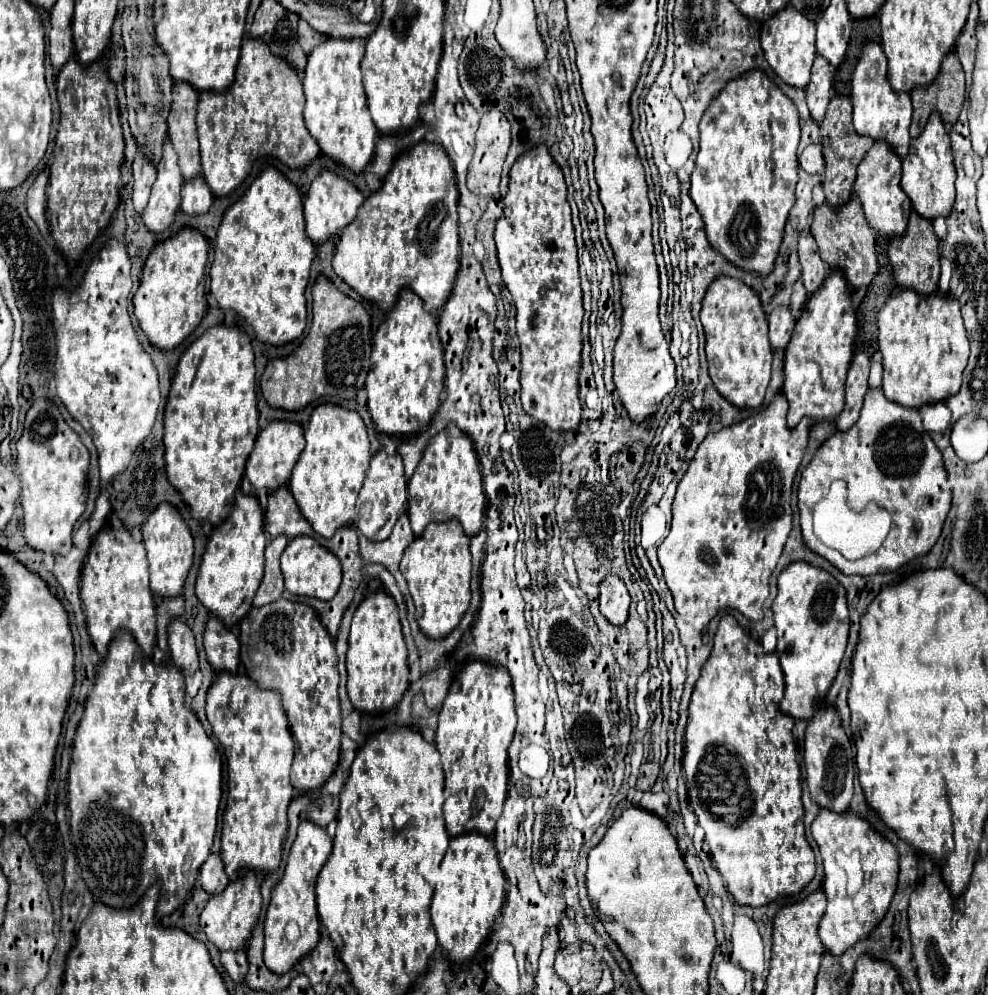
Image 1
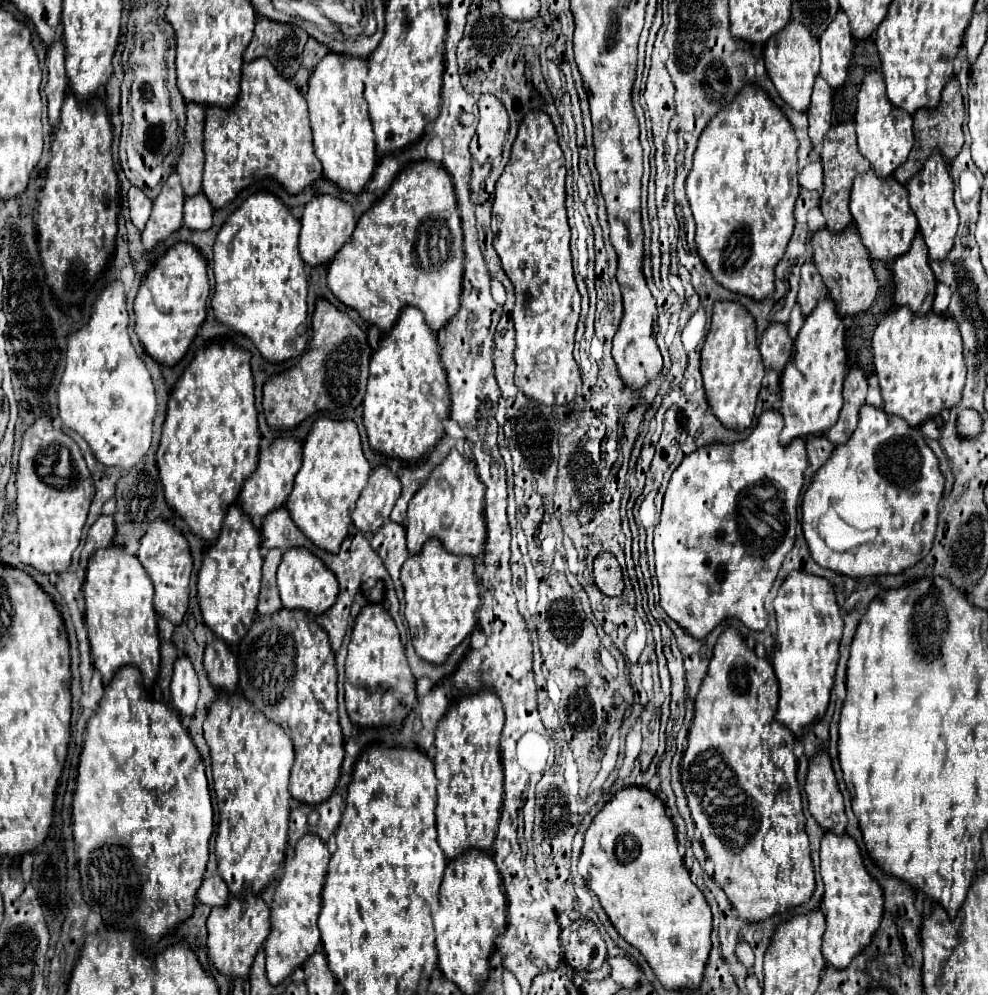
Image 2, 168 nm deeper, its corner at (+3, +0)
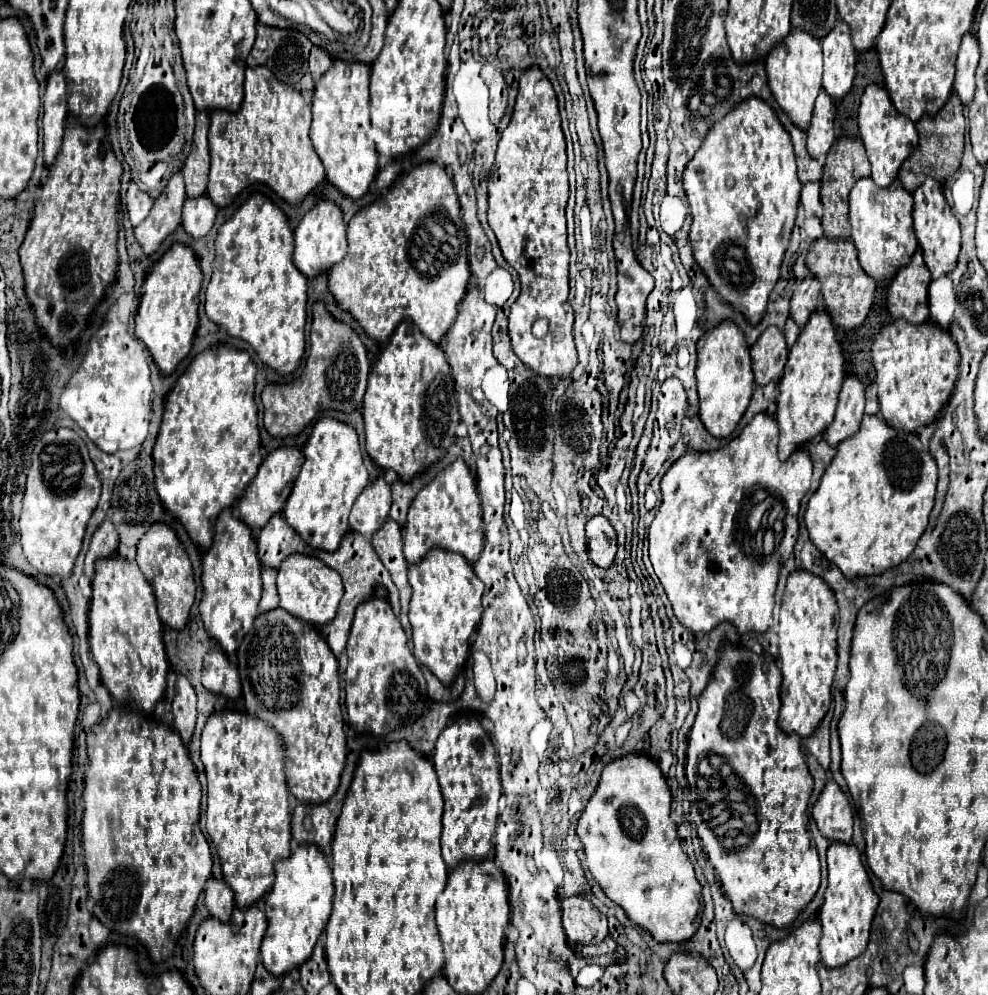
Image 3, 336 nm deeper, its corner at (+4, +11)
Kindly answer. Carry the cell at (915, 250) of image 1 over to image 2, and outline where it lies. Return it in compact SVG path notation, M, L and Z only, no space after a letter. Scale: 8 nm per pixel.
M916 235L908 253L898 257L892 265L894 273L894 301L898 307L908 307L918 315L932 311L936 279L928 263L926 245L920 235Z

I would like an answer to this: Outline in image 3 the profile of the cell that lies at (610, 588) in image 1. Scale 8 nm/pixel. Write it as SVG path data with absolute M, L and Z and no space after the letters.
M595 516L587 522L587 548L589 558L599 568L611 568L617 554L617 536L607 518Z

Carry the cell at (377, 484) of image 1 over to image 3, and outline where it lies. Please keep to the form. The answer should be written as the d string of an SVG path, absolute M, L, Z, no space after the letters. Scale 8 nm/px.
M379 476L373 482L369 482L365 490L357 496L349 516L351 530L359 534L377 532L385 524L389 508L391 508L391 490L385 478Z

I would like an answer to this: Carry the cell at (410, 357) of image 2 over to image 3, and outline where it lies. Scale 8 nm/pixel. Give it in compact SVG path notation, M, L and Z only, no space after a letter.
M403 320L391 338L385 342L379 358L373 362L367 382L367 392L363 398L363 420L365 420L365 448L373 462L385 470L395 470L399 478L411 480L415 474L439 460L455 438L455 428L459 424L459 408L455 400L455 386L449 364L443 350L423 336L423 332Z

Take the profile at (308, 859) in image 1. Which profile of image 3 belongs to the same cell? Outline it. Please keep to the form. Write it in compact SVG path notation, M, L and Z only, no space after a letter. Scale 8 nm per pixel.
M301 844L289 858L275 862L275 884L265 898L269 928L261 942L261 962L273 976L281 976L303 964L323 932L333 902L333 878L327 856L319 846Z

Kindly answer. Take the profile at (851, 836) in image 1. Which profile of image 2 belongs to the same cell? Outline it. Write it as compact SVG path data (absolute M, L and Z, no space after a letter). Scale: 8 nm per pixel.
M826 833L820 845L820 875L826 887L822 909L826 915L826 933L822 943L822 955L834 969L846 969L850 961L872 941L884 913L884 897L880 885L868 875L862 863L860 849L856 841L846 833L834 837Z

